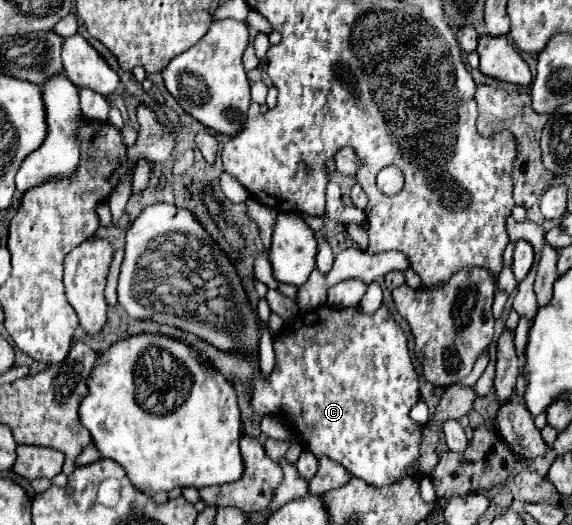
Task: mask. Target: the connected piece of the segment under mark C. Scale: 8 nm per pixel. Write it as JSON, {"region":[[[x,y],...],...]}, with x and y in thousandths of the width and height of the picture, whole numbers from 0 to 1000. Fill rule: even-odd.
{"region":[[[624,579],[624,583],[610,583],[610,587],[600,587],[600,590],[586,590],[586,587],[575,587],[575,583],[565,583],[565,587],[554,587],[547,594],[537,594],[537,598],[526,598],[519,606],[512,606],[498,625],[491,625],[484,632],[484,640],[477,644],[477,667],[481,667],[481,701],[474,705],[470,716],[460,716],[460,712],[449,712],[446,720],[439,720],[435,735],[439,735],[439,777],[446,789],[456,789],[456,792],[484,792],[484,796],[495,796],[495,804],[502,808],[505,819],[519,823],[519,830],[526,834],[530,850],[540,853],[544,865],[554,869],[554,876],[561,872],[575,872],[589,884],[596,884],[614,910],[628,910],[628,914],[638,914],[642,922],[652,922],[652,926],[680,926],[708,907],[722,907],[722,910],[736,910],[740,899],[729,891],[729,876],[736,869],[736,846],[740,846],[740,808],[729,808],[715,796],[715,781],[733,766],[733,720],[722,705],[722,690],[719,690],[719,678],[715,678],[715,667],[712,667],[712,644],[701,629],[701,621],[691,613],[691,606],[684,602],[680,587],[673,579],[663,583],[659,594],[652,598],[642,598],[635,594],[635,587]]]}

